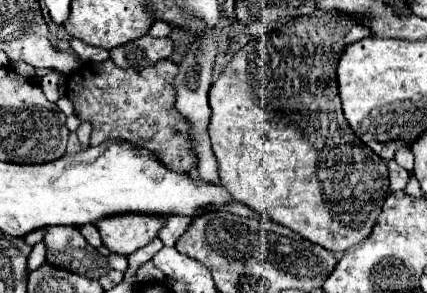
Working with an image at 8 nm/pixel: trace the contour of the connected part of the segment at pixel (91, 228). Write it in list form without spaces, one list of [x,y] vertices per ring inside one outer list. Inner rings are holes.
[[[94,224],[82,226],[82,228],[80,228],[80,232],[82,232],[82,236],[88,240],[88,244],[90,244],[90,246],[98,248],[98,246],[102,244],[102,240],[100,240],[100,232],[96,230],[96,226],[94,226]]]

